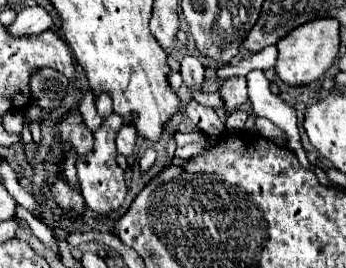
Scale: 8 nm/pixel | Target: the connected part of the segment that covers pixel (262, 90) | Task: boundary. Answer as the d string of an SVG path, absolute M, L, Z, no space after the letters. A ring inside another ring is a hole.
M251 70L247 74L247 84L249 84L249 100L253 106L253 112L257 116L265 116L275 126L279 126L287 134L287 146L291 152L297 154L299 163L307 170L315 172L319 182L329 186L329 180L325 178L324 170L312 167L307 158L307 153L301 148L295 108L291 108L287 102L283 102L279 96L275 96L269 90L269 80L265 78L263 70Z

